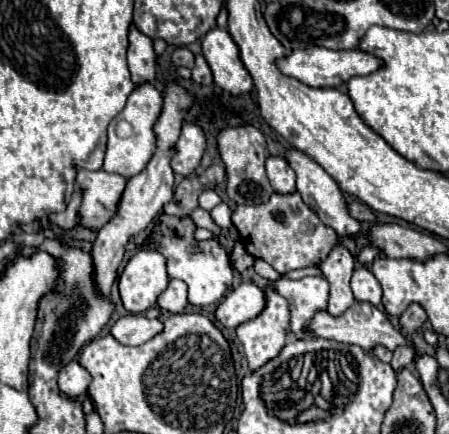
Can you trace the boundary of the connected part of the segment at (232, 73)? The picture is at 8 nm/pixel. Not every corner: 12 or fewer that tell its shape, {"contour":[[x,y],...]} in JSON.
{"contour":[[218,27],[202,39],[214,83],[232,97],[254,89],[238,45]]}

